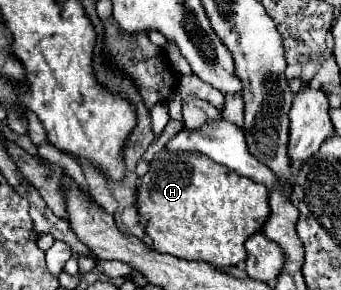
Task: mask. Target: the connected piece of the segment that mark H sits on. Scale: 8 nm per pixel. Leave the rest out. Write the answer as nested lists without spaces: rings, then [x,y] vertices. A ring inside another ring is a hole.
[[[161,150],[151,162],[151,170],[143,176],[137,190],[139,214],[149,216],[147,236],[153,238],[153,248],[163,254],[171,254],[185,260],[211,262],[217,268],[235,266],[245,260],[245,240],[261,232],[269,216],[269,192],[267,188],[251,182],[251,178],[241,176],[223,164],[209,160],[205,154],[195,152],[171,152]]]

